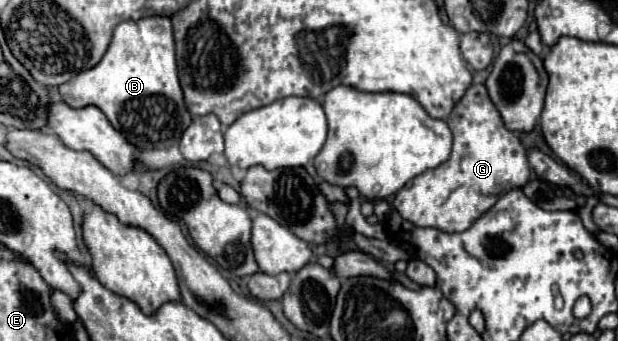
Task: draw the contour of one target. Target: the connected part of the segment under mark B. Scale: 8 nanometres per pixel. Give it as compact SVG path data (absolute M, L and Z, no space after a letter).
M148 16L148 18L140 18L138 22L134 22L134 20L124 20L124 22L120 22L120 24L114 28L112 42L110 42L106 54L102 56L102 60L100 60L94 68L84 70L84 72L76 74L72 80L64 82L58 90L60 90L60 94L62 94L62 100L64 100L68 106L72 106L72 108L84 108L84 106L90 106L90 104L92 104L92 106L98 106L98 108L106 114L106 118L110 120L110 124L112 124L130 144L134 144L138 150L152 150L152 148L170 148L170 146L176 146L176 144L180 142L180 136L184 134L184 130L186 130L188 124L192 122L190 112L188 112L188 108L186 108L186 104L184 104L184 98L182 98L180 82L178 82L176 56L174 56L174 38L172 38L172 24L170 24L170 18L166 18L166 16Z

